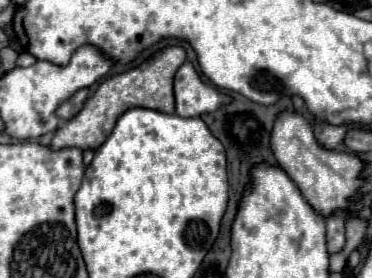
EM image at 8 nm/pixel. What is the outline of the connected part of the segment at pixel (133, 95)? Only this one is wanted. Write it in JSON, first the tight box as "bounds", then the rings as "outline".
{"bounds":[50,46,186,152],"outline":[[[172,46],[172,48],[162,50],[160,54],[156,54],[156,58],[150,58],[142,66],[104,80],[98,86],[98,90],[86,100],[82,112],[76,118],[68,120],[62,128],[56,130],[56,134],[50,142],[50,148],[52,150],[80,148],[82,152],[96,150],[110,136],[110,132],[116,126],[116,120],[130,108],[150,108],[150,110],[158,110],[164,114],[172,114],[174,112],[172,80],[184,60],[186,60],[186,52],[178,46]]]}

